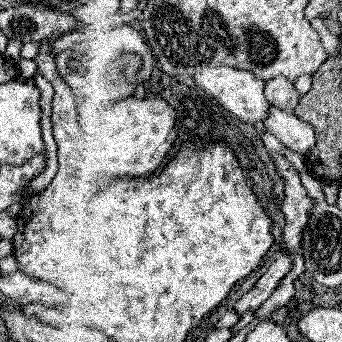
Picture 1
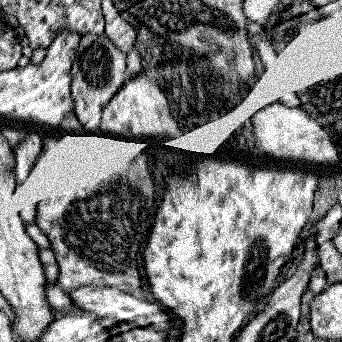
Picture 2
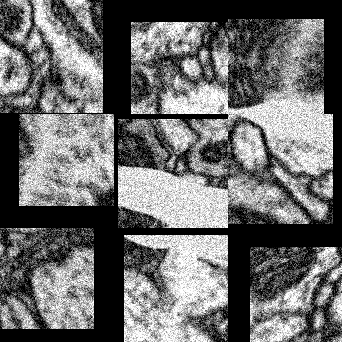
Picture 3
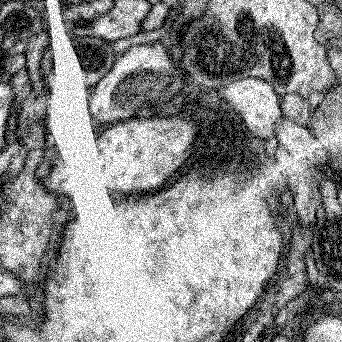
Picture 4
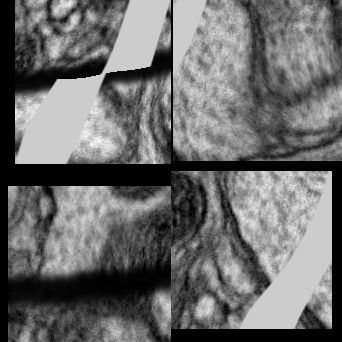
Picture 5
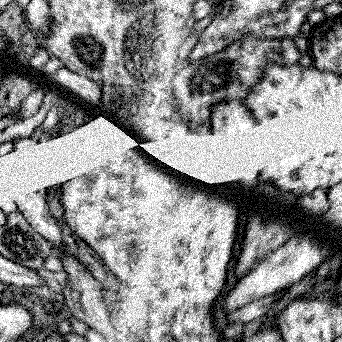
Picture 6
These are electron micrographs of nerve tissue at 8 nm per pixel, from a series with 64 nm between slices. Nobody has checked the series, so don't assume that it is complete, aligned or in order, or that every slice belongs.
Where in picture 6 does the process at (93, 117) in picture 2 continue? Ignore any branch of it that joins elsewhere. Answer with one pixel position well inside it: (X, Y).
(221, 76)

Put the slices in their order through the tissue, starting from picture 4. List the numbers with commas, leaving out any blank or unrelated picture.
4, 1, 5, 6, 3, 2

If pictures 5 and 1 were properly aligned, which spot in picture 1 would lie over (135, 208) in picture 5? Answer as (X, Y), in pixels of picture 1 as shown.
(195, 2)

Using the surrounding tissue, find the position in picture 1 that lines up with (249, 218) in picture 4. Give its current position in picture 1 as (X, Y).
(232, 224)

